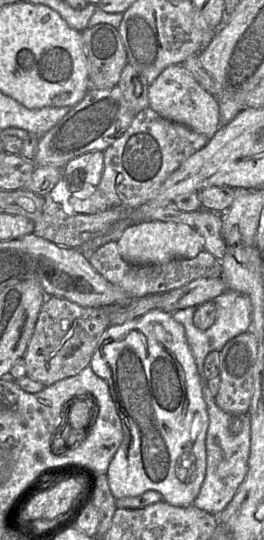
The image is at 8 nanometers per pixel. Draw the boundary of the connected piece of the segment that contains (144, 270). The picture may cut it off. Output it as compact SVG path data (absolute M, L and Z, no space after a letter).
M112 241L92 253L88 261L107 281L123 289L133 299L163 294L199 278L218 278L222 276L221 260L206 250L200 252L193 259L175 259L162 264L133 265L121 256L117 242Z

